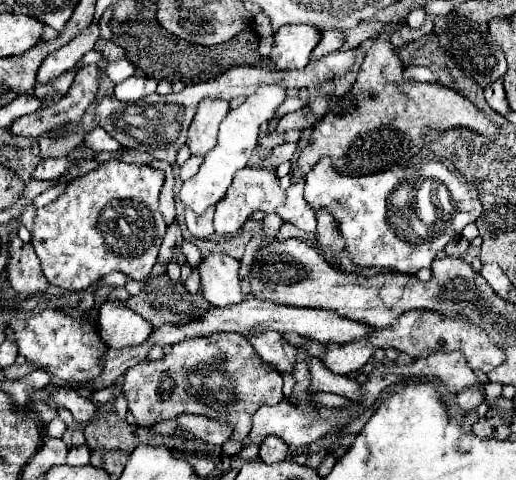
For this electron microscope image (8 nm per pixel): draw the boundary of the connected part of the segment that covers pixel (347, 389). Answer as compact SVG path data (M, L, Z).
M309 357L309 373L311 373L311 389L313 393L337 393L347 397L349 401L357 401L361 397L359 383L345 375L335 375L317 357Z

